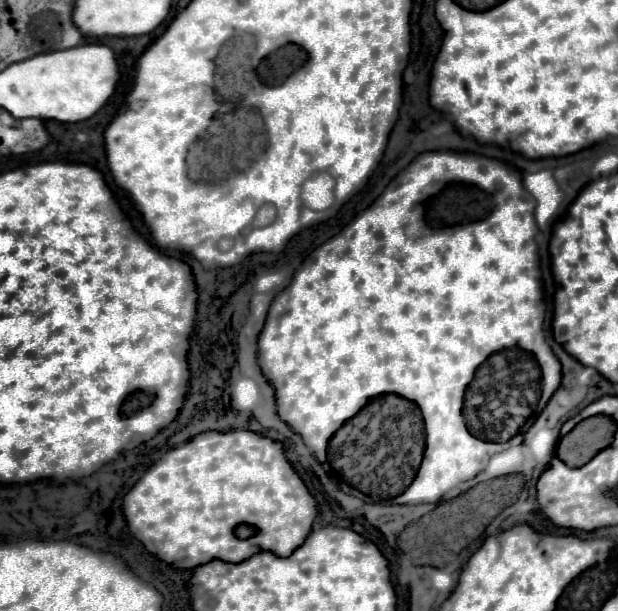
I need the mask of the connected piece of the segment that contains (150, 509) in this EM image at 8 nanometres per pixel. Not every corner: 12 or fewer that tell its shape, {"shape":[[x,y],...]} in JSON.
{"shape":[[202,432],[126,494],[190,570],[290,556],[318,504],[282,442]]}

